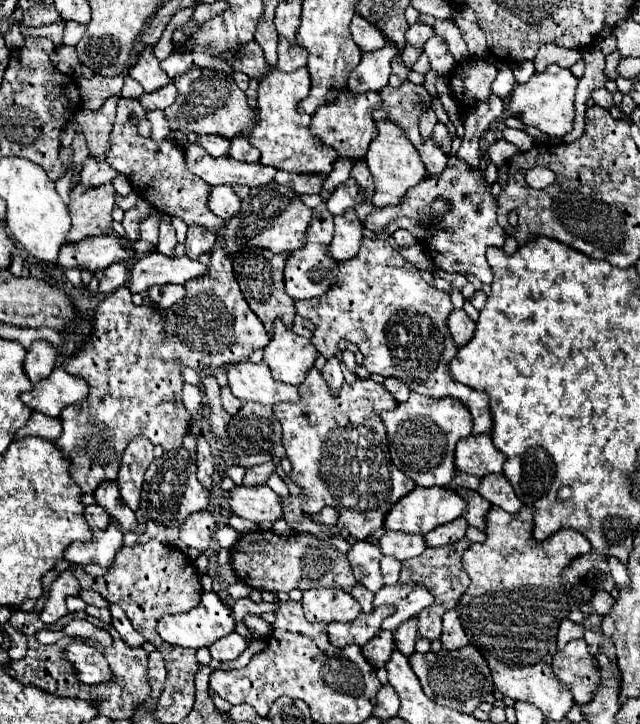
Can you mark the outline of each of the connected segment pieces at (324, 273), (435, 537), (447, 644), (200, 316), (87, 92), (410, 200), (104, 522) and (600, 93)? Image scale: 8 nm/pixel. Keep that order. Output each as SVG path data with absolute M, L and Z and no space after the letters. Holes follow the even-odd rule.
M326 204L316 206L314 218L310 220L310 232L306 236L306 244L298 250L292 252L286 260L284 268L284 284L286 284L286 294L292 296L294 300L306 300L312 296L320 296L330 290L332 284L336 284L336 274L338 274L338 264L328 256L328 246L332 240L332 214L328 212Z
M460 516L458 520L450 522L450 524L444 524L440 528L434 528L432 532L428 532L424 536L426 546L446 546L446 544L454 544L454 542L458 542L458 540L464 538L466 528L468 528L468 522Z
M458 606L444 614L440 642L442 642L444 650L458 650L458 648L464 648L468 644L466 632L464 632L464 628L460 624L460 618L458 618Z
M220 246L210 252L206 276L190 280L190 284L184 284L184 288L186 300L182 300L182 304L174 304L174 308L168 308L166 314L152 312L152 308L144 304L134 306L130 290L126 286L118 288L98 304L94 314L94 332L90 340L74 356L62 362L62 368L66 368L66 372L82 376L90 388L86 402L82 402L80 406L64 408L64 412L60 414L62 434L54 442L56 448L70 462L70 474L82 494L92 494L106 480L116 480L122 452L134 436L150 438L150 442L160 444L164 452L178 450L182 446L182 438L190 432L192 426L192 418L182 402L182 368L218 368L226 364L236 364L248 360L254 350L264 348L270 340L262 322L244 300L240 286L234 278L232 260Z
M94 76L90 80L80 78L78 88L80 88L80 98L82 98L82 108L86 110L98 110L102 108L104 100L110 96L120 96L124 78L122 76Z
M448 156L448 166L438 178L426 178L418 186L414 186L404 200L404 206L390 208L374 208L374 212L366 218L366 228L372 232L382 232L382 228L398 216L408 216L424 224L430 232L430 240L424 244L430 258L446 272L470 272L482 284L492 282L492 270L486 262L486 248L496 246L502 248L506 240L506 232L496 222L496 198L490 194L486 180L480 176L480 170L470 170L464 160L456 156ZM444 198L450 202L450 212L440 220L422 220L420 212L428 210L432 200Z
M92 504L92 506L86 506L86 522L90 524L90 528L106 528L110 524L110 516L104 512L104 508Z
M596 88L594 92L592 92L592 96L590 96L592 100L594 100L594 104L596 106L600 106L600 108L606 108L606 110L610 110L610 106L614 104L614 100L612 100L612 94L606 90L606 88Z

